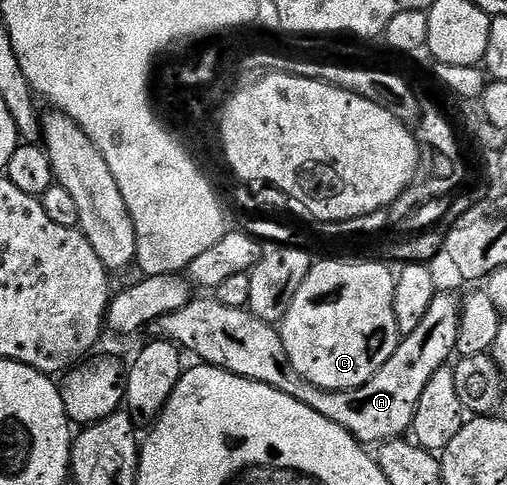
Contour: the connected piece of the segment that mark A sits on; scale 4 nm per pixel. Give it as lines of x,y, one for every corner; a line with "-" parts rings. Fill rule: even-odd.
435,295
420,326
399,339
392,358
388,358
364,386
343,392
329,392
296,374
288,350
284,350
282,333
275,325
256,318
246,308
224,306
217,298
191,300
184,310
176,310
157,320
152,332
155,337
165,337
187,353
195,352
201,363
272,386
280,390
280,394
304,402
304,406
316,410
316,414
324,414
328,422
336,422
336,426
348,430
363,446
381,446
387,440
405,437
413,429
416,406
420,406
420,394
424,394
428,378
432,378
436,370
447,367
451,363
450,355
455,355
461,313
459,297

